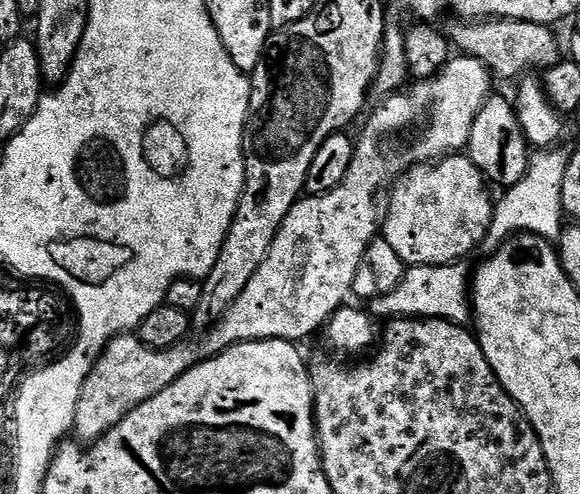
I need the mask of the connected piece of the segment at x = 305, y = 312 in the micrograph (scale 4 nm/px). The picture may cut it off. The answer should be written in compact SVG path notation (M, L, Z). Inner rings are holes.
M454 56L432 78L413 81L407 88L387 95L381 101L384 103L369 116L368 123L361 128L360 138L358 134L350 172L346 172L344 182L325 194L301 197L294 208L290 208L286 220L282 220L282 228L278 228L278 236L274 236L274 244L270 244L270 252L266 252L266 260L262 260L258 272L254 272L254 277L250 284L246 284L242 296L234 300L234 304L220 317L219 322L201 337L204 339L200 343L185 340L177 346L171 346L169 350L155 350L131 333L122 334L108 343L108 347L101 352L100 359L94 364L90 376L86 376L82 384L82 392L76 405L75 437L84 444L98 441L134 408L150 400L150 396L158 396L158 392L170 388L170 384L174 384L174 380L181 378L191 366L203 359L216 357L226 348L240 342L261 342L267 338L301 340L300 338L310 337L319 326L321 329L349 301L354 280L362 273L363 266L360 265L363 262L365 265L370 247L377 241L378 227L382 222L381 211L376 211L376 197L380 194L380 186L391 187L400 175L414 166L431 164L447 158L449 154L463 151L470 140L474 120L478 120L478 112L482 112L484 103L493 93L492 82L494 83L494 76L478 59Z

